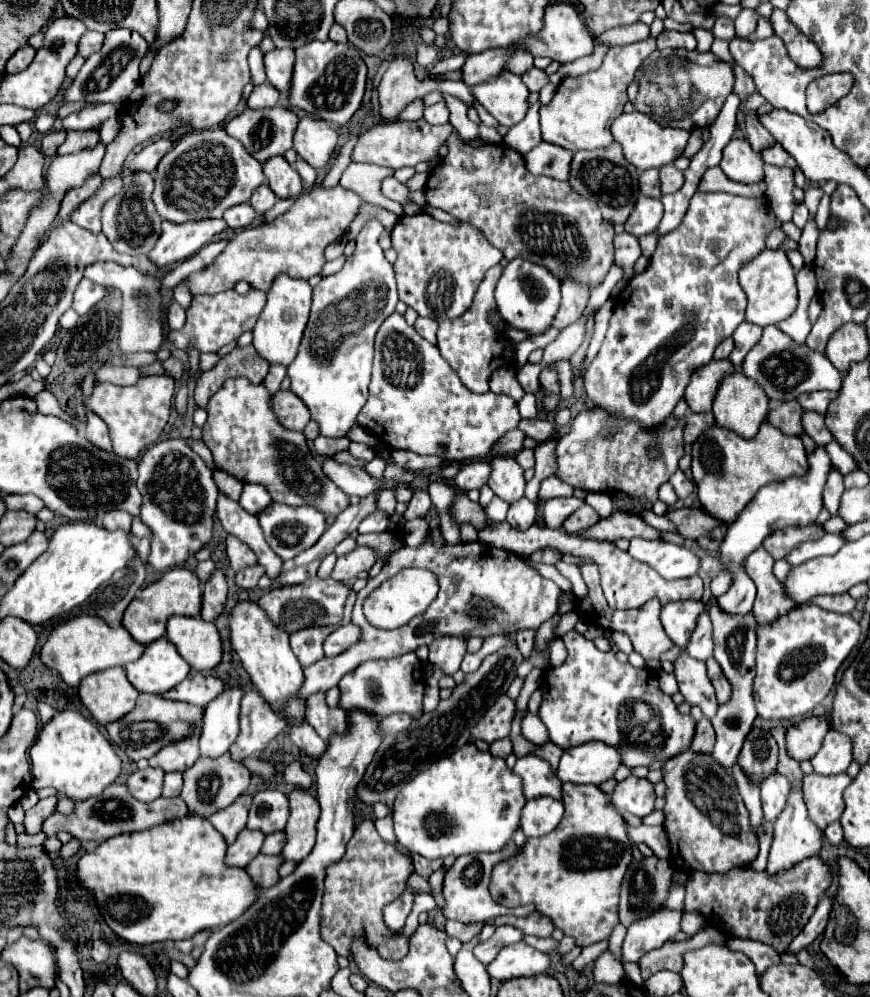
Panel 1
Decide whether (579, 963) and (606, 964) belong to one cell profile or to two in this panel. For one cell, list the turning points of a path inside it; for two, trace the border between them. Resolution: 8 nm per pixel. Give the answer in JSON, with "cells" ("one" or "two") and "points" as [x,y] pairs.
{"cells":"two","points":[[590,969],[591,967],[593,967],[594,962],[599,958],[599,955],[608,950]]}

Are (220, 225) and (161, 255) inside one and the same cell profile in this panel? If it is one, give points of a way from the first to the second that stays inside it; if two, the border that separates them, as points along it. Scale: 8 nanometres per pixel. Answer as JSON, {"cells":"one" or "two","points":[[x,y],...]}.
{"cells":"one","points":[[162,256]]}

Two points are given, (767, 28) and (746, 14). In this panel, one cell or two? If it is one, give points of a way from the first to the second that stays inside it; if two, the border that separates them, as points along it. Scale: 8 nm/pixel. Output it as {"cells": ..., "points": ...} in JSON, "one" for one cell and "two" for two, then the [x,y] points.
{"cells":"two","points":[[748,39],[749,37],[751,37],[751,35],[753,35],[754,30],[757,26],[757,21],[759,20],[760,16]]}

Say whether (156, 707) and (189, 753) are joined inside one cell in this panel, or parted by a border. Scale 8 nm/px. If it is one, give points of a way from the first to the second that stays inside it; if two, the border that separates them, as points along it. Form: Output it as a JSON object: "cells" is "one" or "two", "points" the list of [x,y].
{"cells":"two","points":[[149,760],[165,745],[188,736],[190,730],[198,728],[201,731]]}

